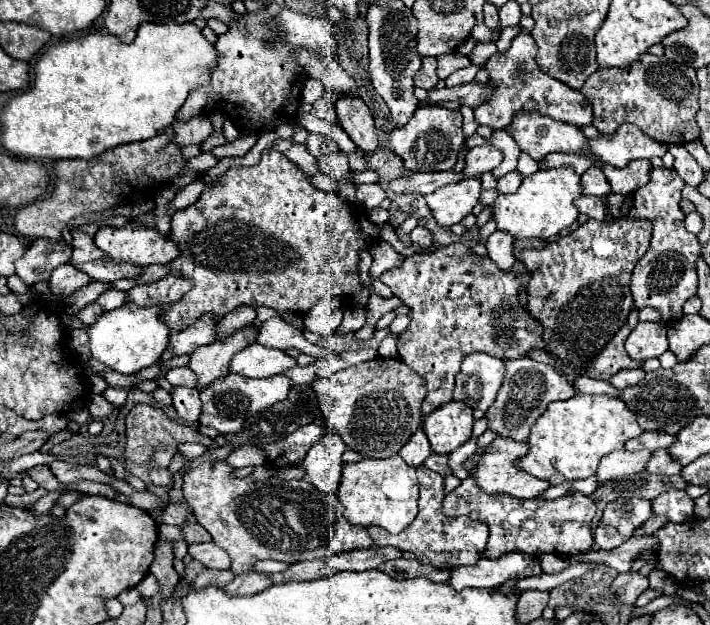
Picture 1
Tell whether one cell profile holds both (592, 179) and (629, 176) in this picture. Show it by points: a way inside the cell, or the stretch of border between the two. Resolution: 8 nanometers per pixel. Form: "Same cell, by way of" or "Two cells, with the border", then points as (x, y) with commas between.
Two cells, with the border (592, 165), (598, 166), (603, 171), (603, 174), (605, 175), (607, 182), (611, 185), (612, 193)

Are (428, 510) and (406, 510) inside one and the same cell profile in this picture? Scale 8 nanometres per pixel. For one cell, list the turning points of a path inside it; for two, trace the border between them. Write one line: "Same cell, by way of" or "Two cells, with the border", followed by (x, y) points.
Two cells, with the border (392, 534), (401, 534), (403, 530), (407, 529), (407, 526), (410, 526), (415, 521), (415, 518), (418, 514), (418, 483)

